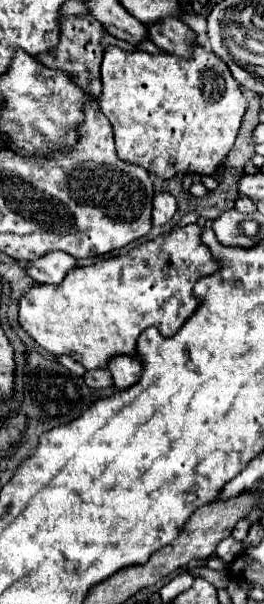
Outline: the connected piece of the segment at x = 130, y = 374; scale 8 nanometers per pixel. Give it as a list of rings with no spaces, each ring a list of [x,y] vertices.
[[[117,356],[109,360],[107,370],[111,372],[111,378],[117,390],[125,390],[127,386],[133,386],[141,376],[141,366],[131,356]]]

